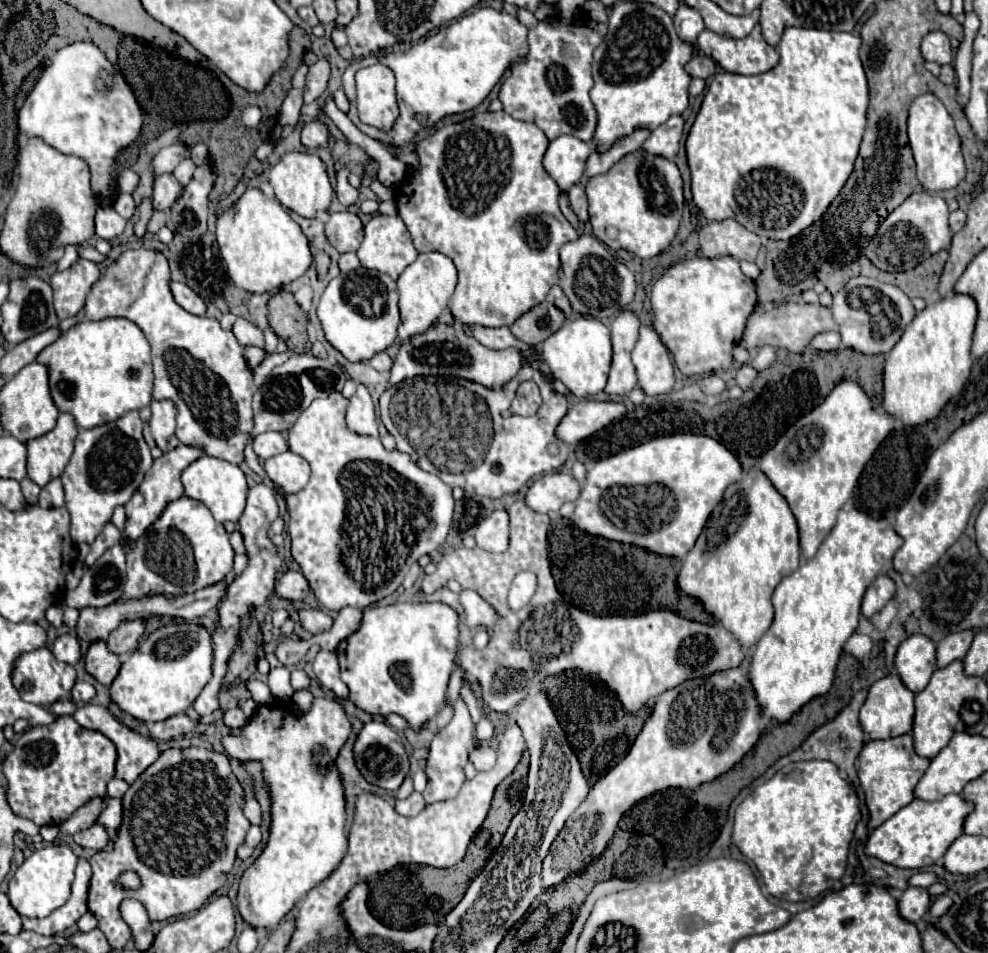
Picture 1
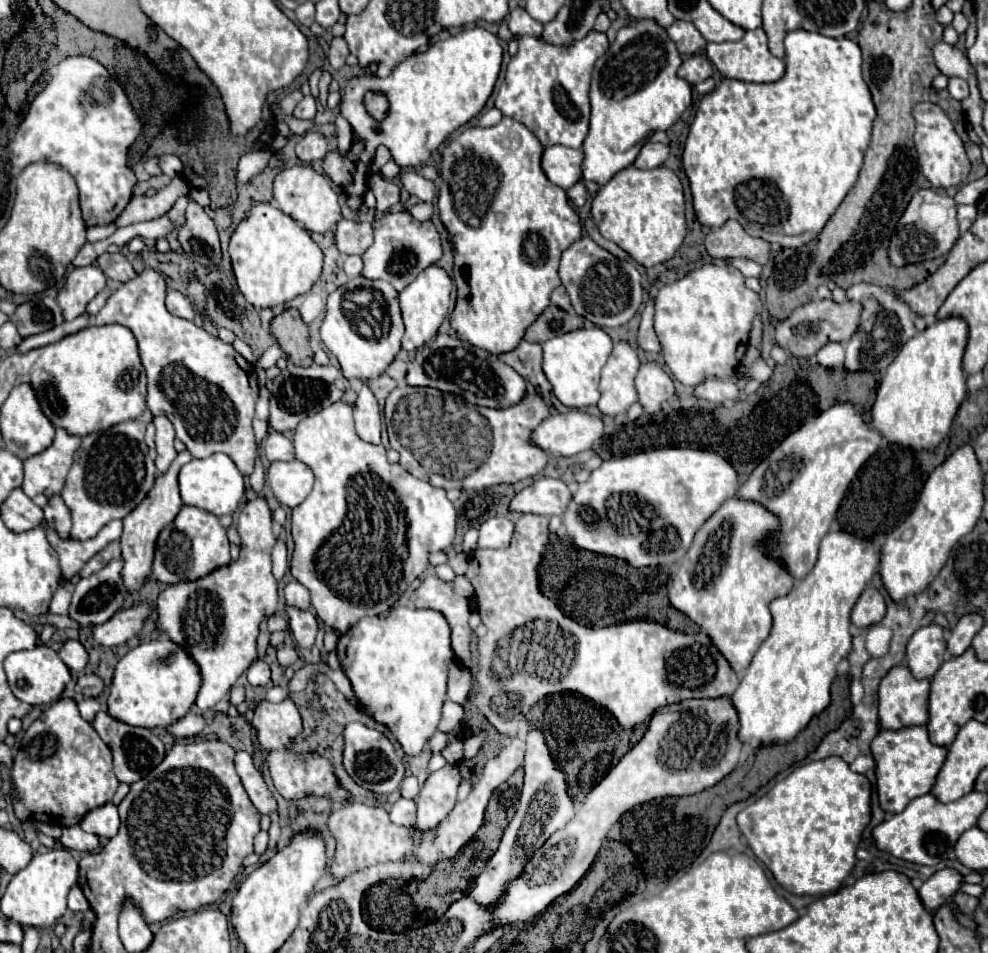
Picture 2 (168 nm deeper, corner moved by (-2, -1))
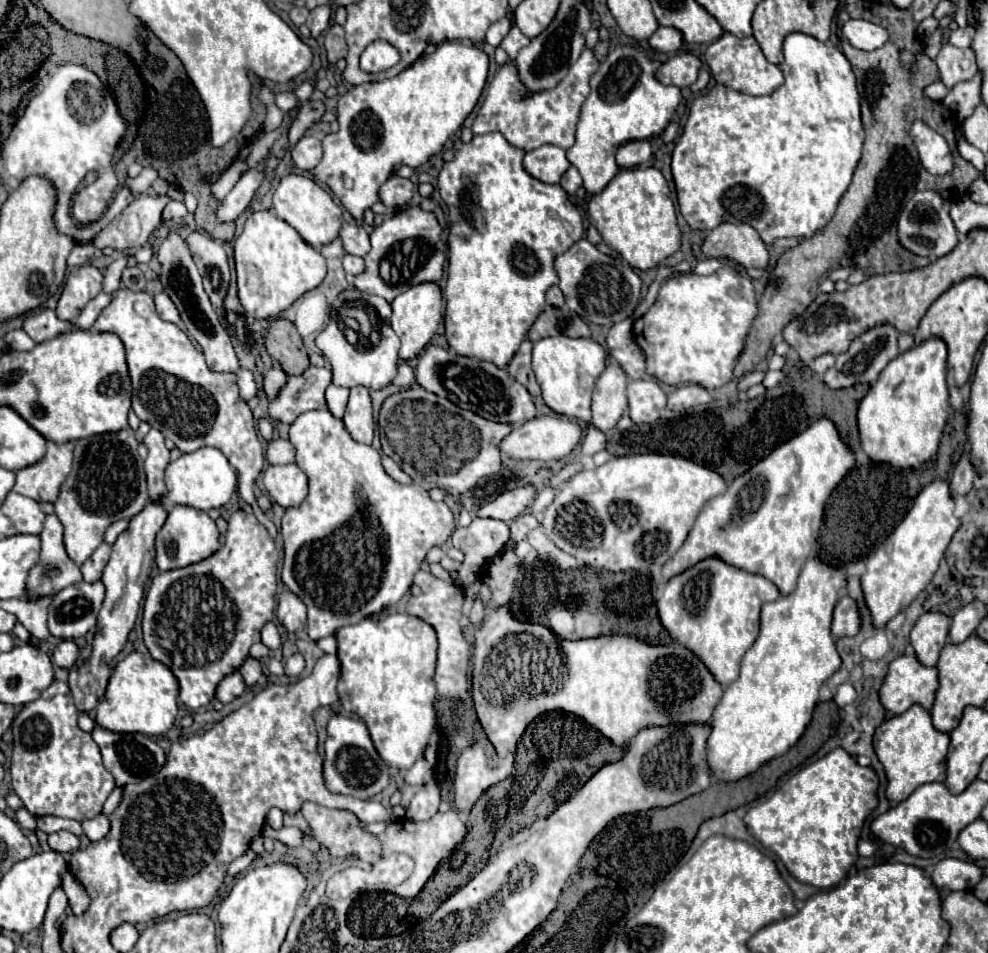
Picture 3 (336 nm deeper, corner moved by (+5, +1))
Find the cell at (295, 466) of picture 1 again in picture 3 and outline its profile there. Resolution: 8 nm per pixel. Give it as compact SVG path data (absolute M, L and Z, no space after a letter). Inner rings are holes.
M297 464L269 466L263 484L269 496L283 508L299 506L307 496L307 476Z

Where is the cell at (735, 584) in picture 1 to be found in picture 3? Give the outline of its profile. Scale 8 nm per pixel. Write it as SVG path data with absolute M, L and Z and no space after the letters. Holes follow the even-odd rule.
M707 558L669 580L657 598L657 610L669 636L689 648L721 686L729 686L739 676L741 656L757 638L761 606L779 596L777 586L767 578L749 574L717 558Z

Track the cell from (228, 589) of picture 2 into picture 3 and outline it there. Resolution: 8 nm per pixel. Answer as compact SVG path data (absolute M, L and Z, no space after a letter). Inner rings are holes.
M237 510L229 516L227 540L221 550L197 564L161 572L151 580L143 604L143 640L153 660L165 664L177 678L179 700L185 706L197 710L209 704L215 698L217 684L227 674L239 670L249 656L251 644L259 642L259 632L267 622L271 622L275 610L277 560L279 554L267 528L255 518L255 514Z

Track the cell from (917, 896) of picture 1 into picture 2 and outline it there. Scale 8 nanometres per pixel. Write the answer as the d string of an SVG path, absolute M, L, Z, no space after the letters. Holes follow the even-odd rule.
M940 870L936 874L932 874L920 888L918 888L918 896L924 904L924 908L928 908L930 912L934 912L936 908L940 908L942 904L946 904L960 888L962 884L962 876L956 870Z

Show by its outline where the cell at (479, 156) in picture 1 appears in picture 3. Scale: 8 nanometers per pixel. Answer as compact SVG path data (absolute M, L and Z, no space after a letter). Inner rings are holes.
M499 132L481 134L467 144L457 140L455 160L443 164L437 176L437 188L451 216L445 338L459 356L489 360L497 368L507 368L529 328L543 312L545 292L559 282L553 266L555 258L585 236L581 214L567 192L559 184L545 184L529 176L521 166L523 156L525 152L511 146Z

